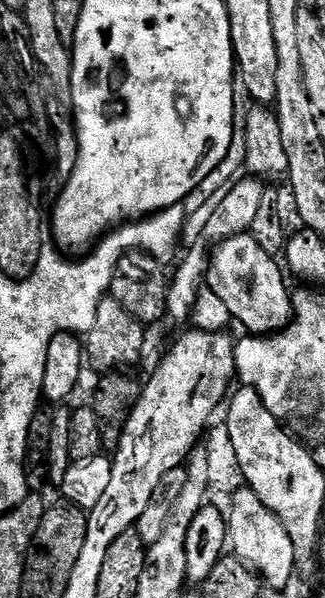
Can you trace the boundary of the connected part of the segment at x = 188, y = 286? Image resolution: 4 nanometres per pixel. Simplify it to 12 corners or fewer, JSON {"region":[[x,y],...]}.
{"region":[[255,177],[219,195],[200,241],[179,259],[167,317],[189,321],[206,282],[210,250],[251,231],[266,193]]}

